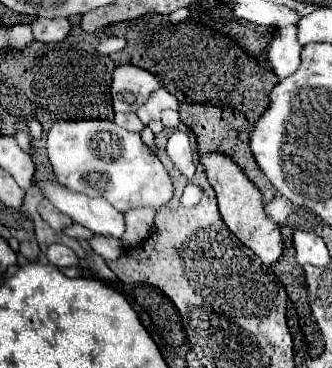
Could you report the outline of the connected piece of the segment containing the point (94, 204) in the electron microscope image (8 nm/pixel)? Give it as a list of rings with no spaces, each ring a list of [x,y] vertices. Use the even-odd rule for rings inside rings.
[[[32,182],[40,190],[44,198],[48,198],[60,212],[70,216],[74,222],[86,226],[94,234],[100,236],[112,236],[112,238],[122,238],[126,224],[124,224],[124,214],[116,210],[108,200],[104,198],[90,198],[82,192],[72,192],[62,184],[56,182]]]

